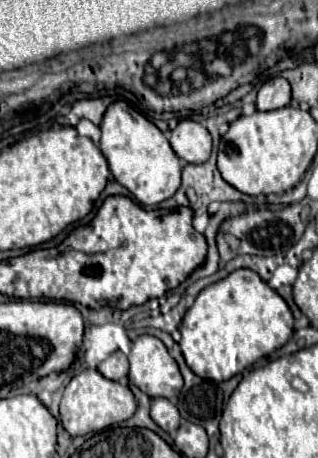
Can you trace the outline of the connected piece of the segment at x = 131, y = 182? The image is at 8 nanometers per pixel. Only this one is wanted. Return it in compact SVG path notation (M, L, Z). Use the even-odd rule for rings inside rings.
M118 100L108 106L100 130L100 150L108 160L112 176L116 178L116 182L126 186L138 202L152 206L176 194L176 190L180 188L182 172L180 158L176 158L166 136L150 120L146 120L140 112L130 108L124 100Z

